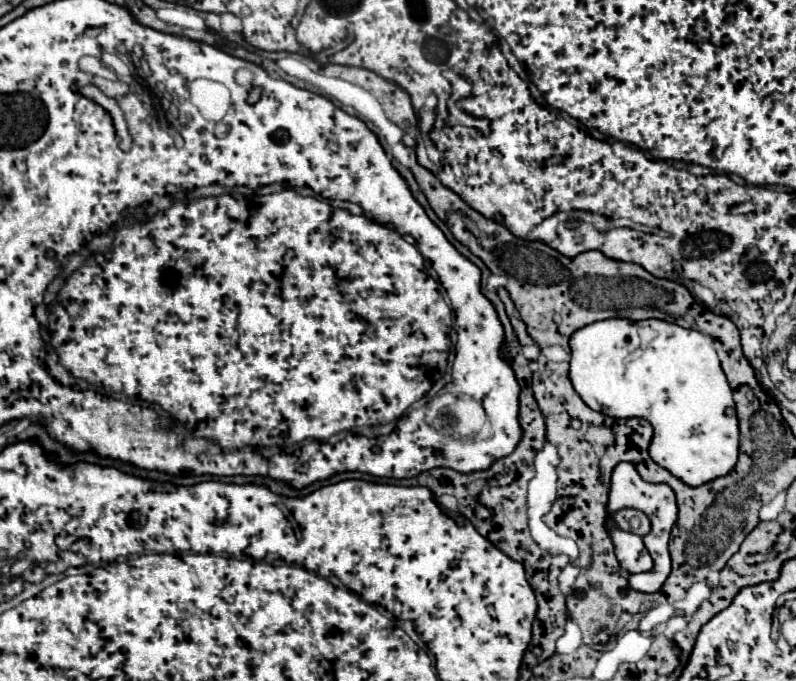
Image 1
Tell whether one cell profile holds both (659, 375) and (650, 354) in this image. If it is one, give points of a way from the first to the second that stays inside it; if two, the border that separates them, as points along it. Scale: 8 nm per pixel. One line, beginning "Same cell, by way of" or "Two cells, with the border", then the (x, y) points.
Same cell, by way of (658, 365)

